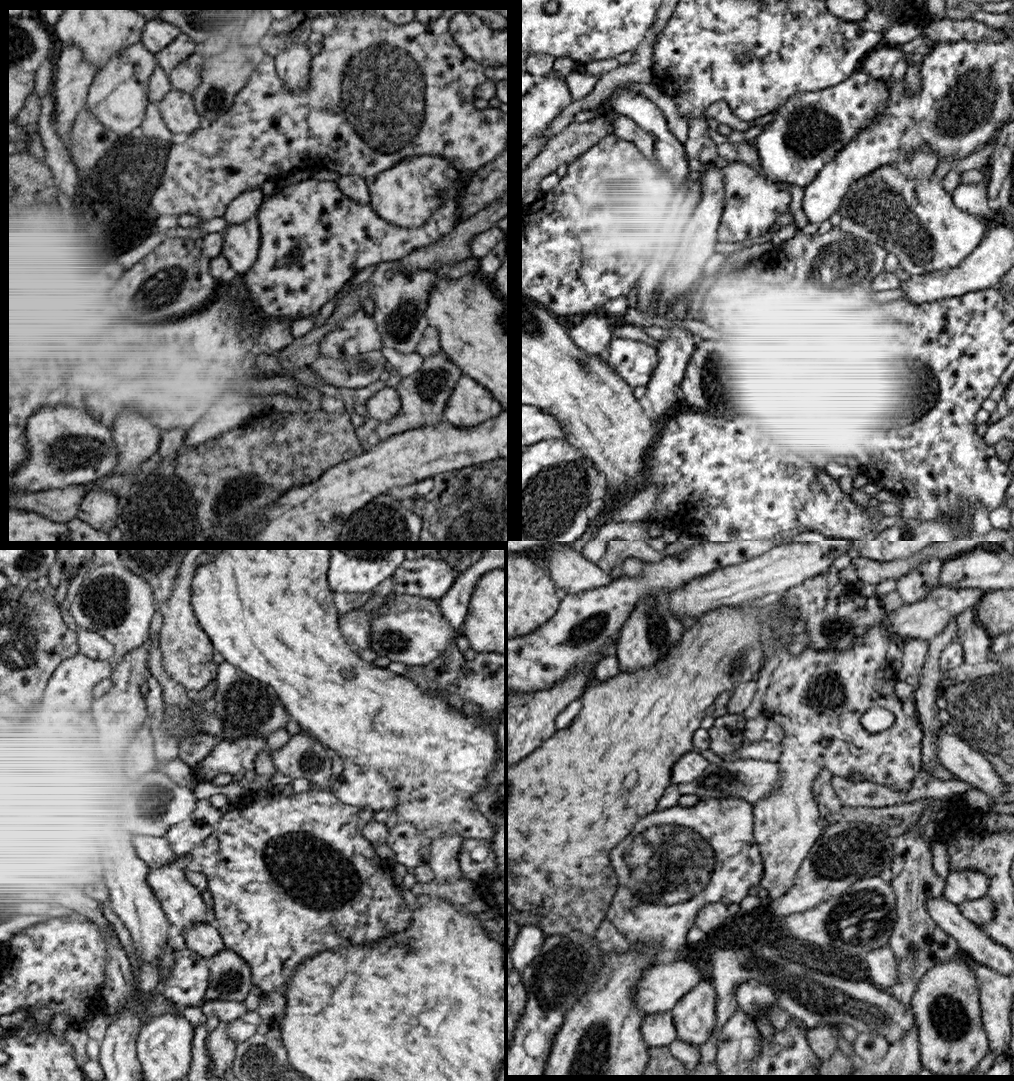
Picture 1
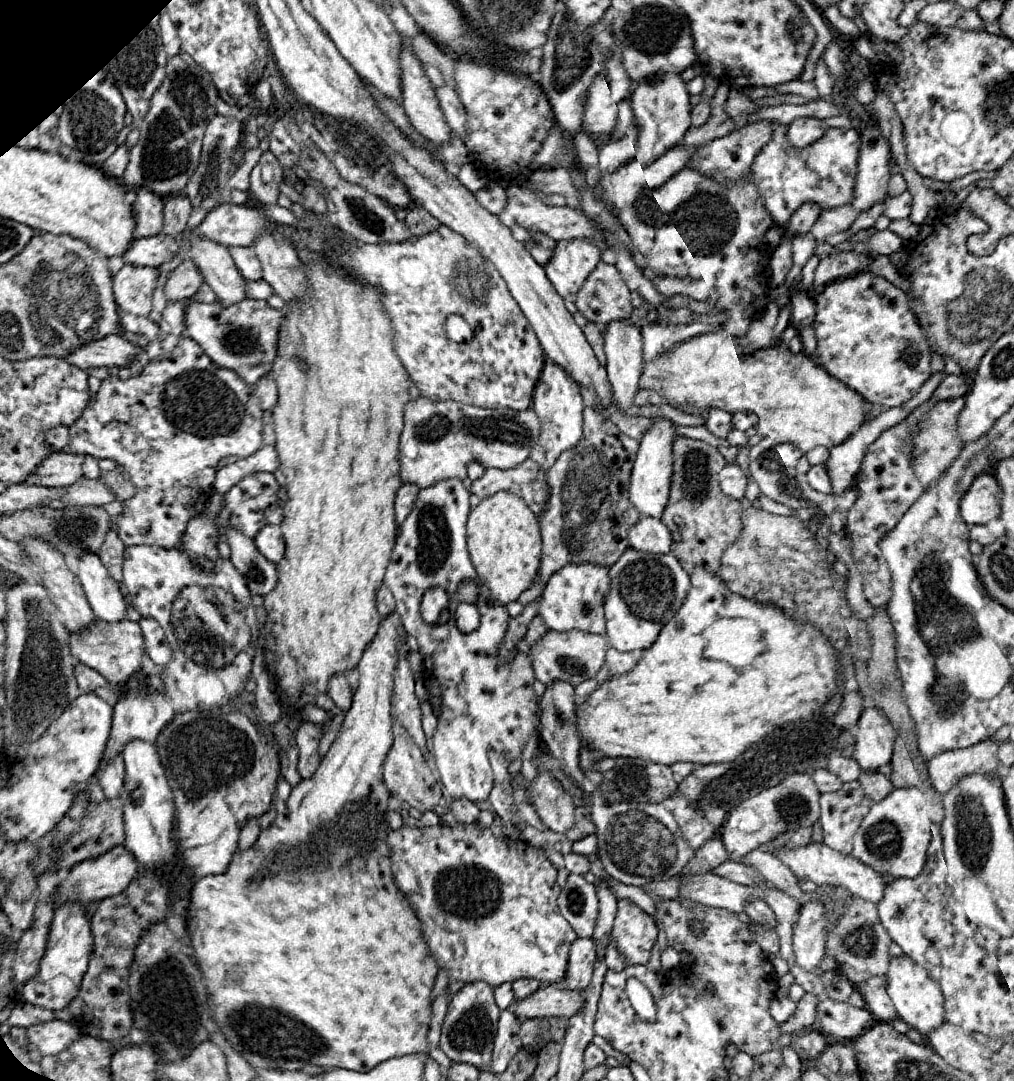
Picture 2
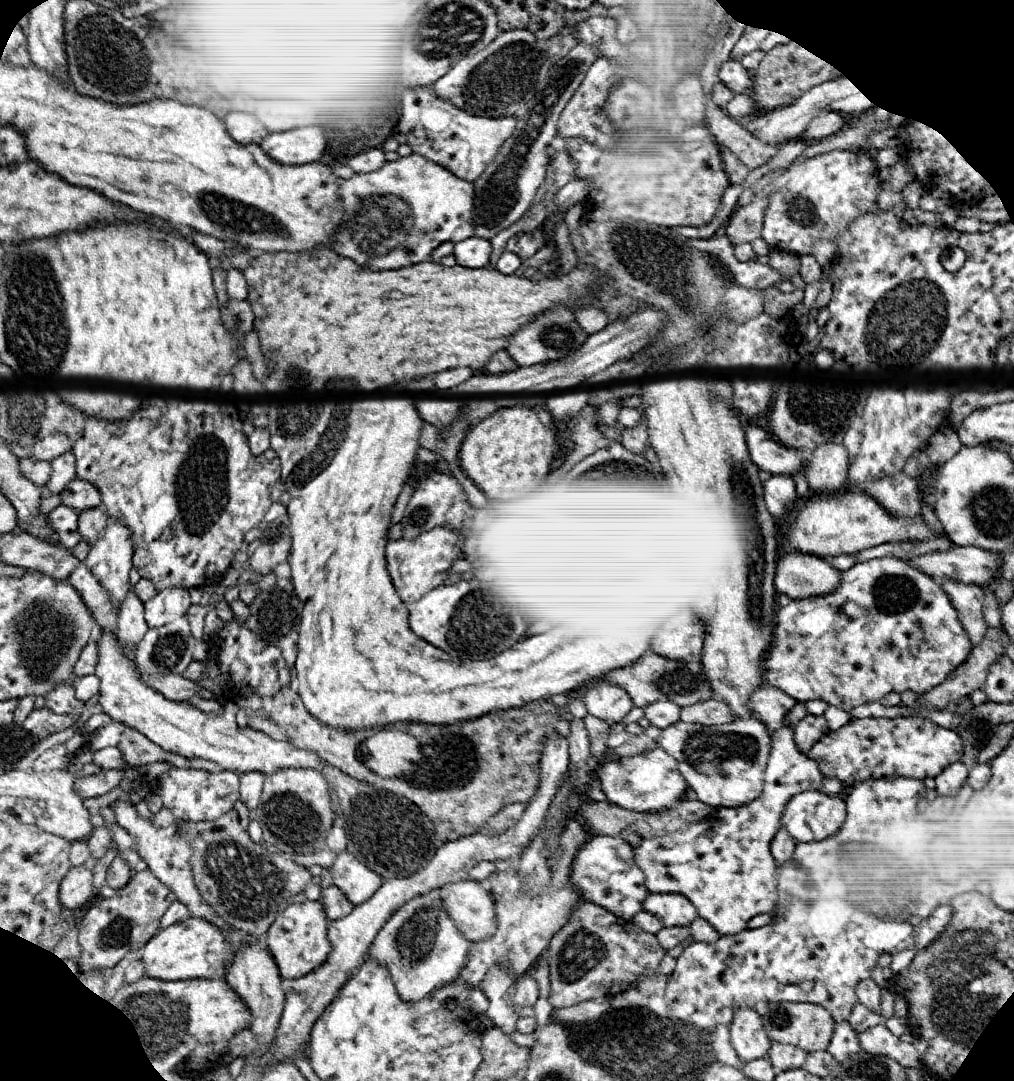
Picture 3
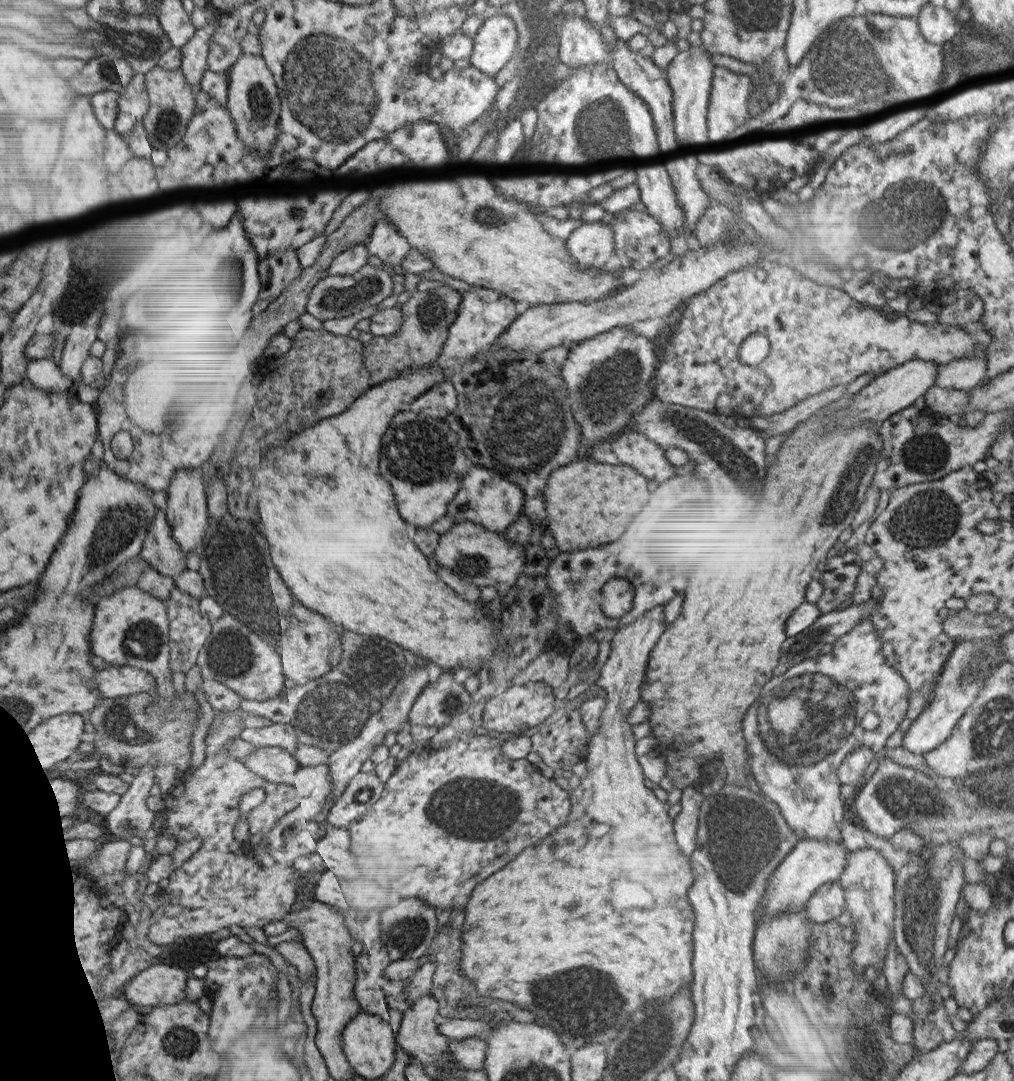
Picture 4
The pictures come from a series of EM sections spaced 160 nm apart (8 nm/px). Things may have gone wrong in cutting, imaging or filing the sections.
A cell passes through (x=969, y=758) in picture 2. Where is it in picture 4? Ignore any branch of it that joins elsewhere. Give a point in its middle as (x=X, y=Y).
(x=161, y=550)

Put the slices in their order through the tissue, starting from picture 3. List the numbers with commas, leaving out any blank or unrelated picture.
3, 1, 4, 2

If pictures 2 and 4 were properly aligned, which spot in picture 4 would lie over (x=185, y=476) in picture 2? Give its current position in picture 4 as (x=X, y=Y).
(x=903, y=587)

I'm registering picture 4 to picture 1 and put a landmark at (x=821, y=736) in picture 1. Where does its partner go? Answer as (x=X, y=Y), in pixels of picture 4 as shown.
(x=928, y=557)

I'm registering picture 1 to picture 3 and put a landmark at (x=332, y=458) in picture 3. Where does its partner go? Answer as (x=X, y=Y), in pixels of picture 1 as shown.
(x=404, y=760)

